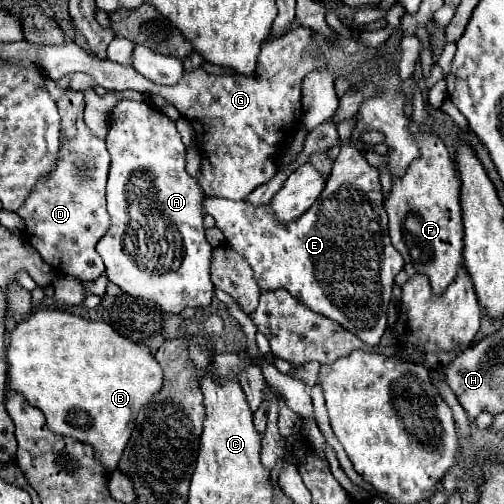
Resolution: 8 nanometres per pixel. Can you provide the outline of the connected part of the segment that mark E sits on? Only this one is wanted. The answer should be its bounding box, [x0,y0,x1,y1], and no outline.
[204,139,404,345]

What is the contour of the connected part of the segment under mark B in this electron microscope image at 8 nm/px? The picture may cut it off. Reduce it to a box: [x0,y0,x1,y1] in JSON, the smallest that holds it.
[6,308,164,473]

